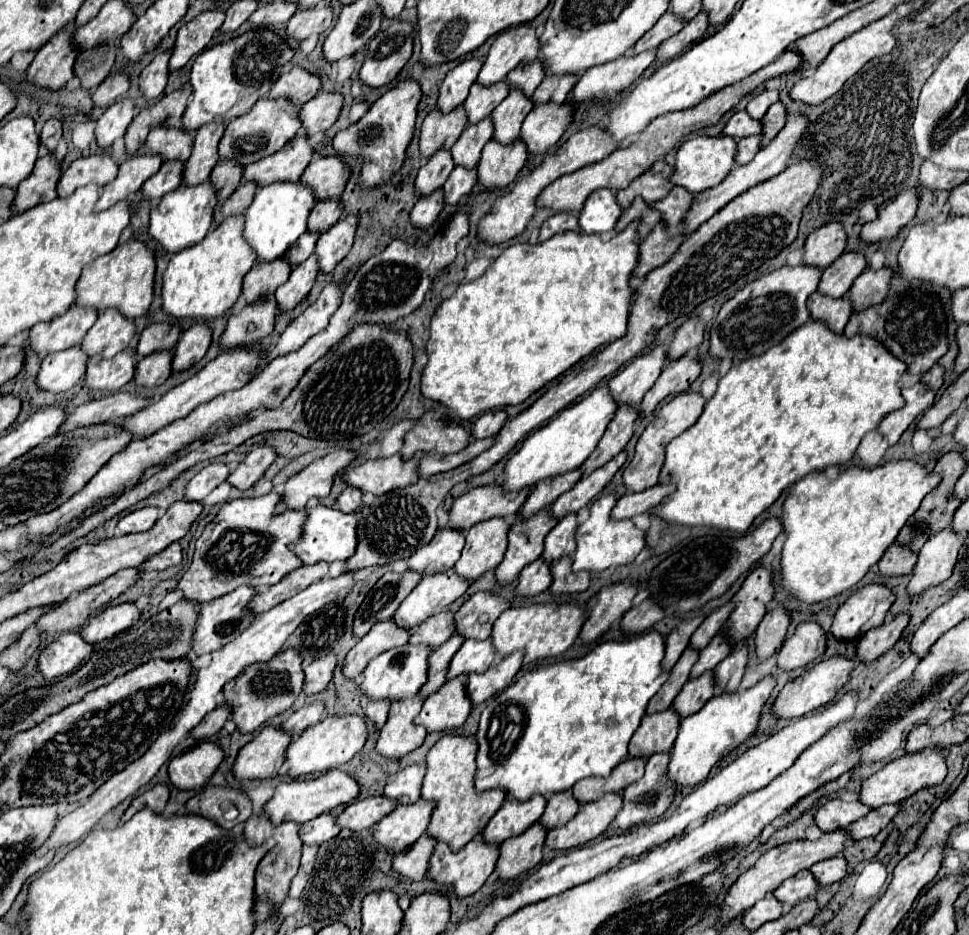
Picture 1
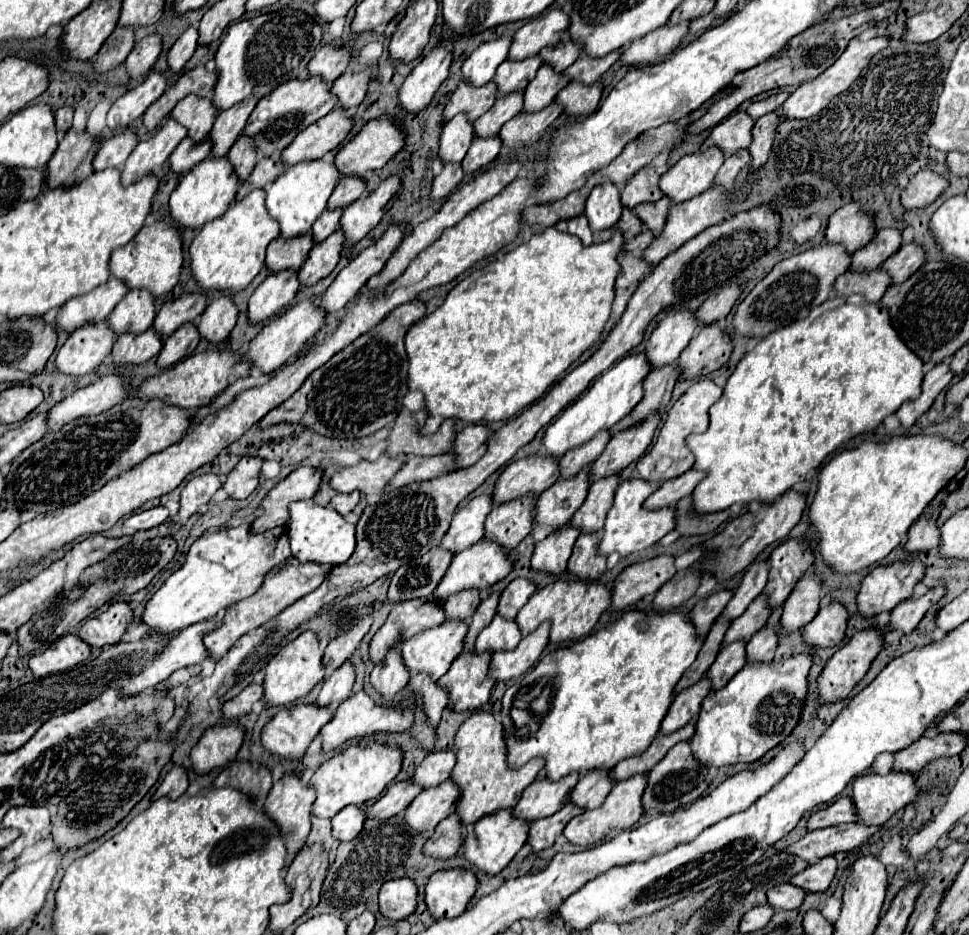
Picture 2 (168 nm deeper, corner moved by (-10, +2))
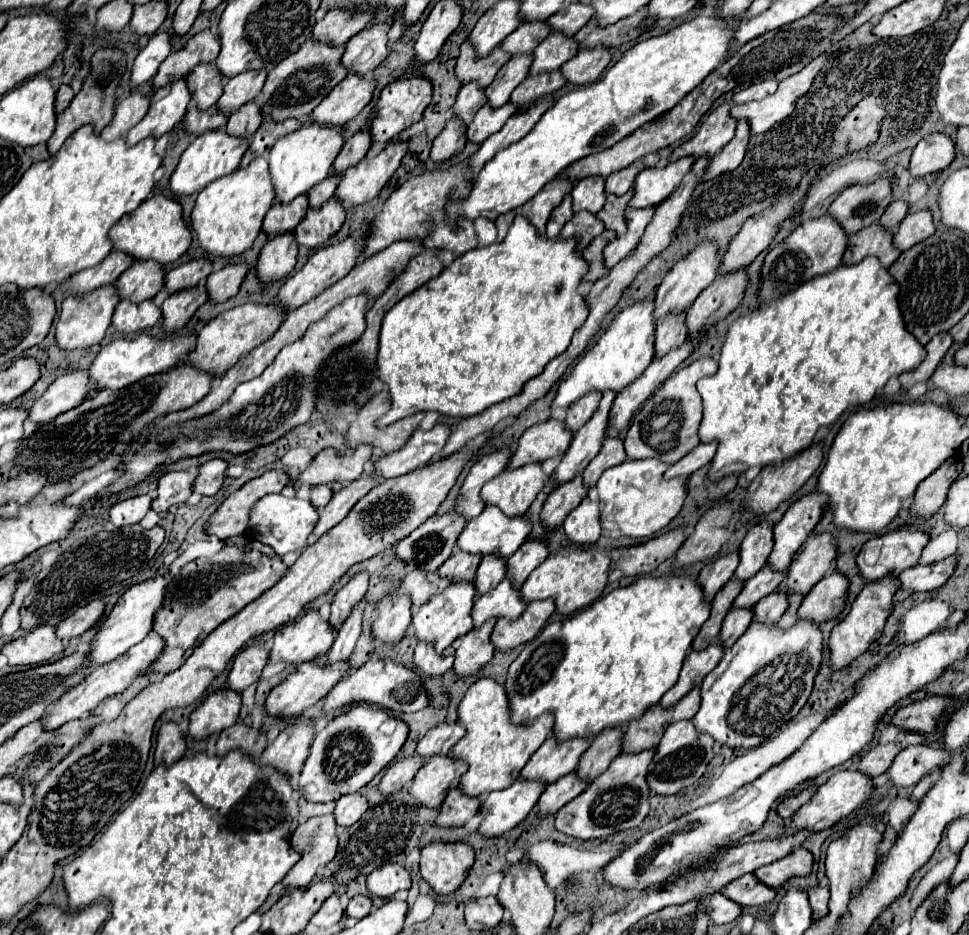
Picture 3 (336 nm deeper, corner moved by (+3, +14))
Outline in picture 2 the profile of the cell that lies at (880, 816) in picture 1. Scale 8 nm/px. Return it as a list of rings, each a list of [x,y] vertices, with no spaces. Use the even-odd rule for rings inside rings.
[[[859,822],[849,824],[837,824],[821,830],[807,832],[805,838],[785,848],[791,854],[801,856],[803,860],[819,860],[825,856],[831,856],[835,852],[851,852],[865,840],[869,840],[875,832],[883,830],[883,826],[867,826]]]

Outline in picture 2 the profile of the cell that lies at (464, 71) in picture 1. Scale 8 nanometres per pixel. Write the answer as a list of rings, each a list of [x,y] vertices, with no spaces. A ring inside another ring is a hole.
[[[497,38],[497,40],[481,44],[463,62],[463,68],[461,68],[463,80],[473,88],[487,84],[493,78],[497,66],[507,58],[509,44],[511,44],[511,38]]]

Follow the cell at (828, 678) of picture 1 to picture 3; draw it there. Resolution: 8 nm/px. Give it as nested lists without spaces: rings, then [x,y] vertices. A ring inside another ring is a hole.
[[[886,576],[878,582],[870,582],[864,586],[864,590],[858,594],[858,598],[854,600],[848,616],[834,626],[832,636],[830,636],[830,664],[832,668],[844,668],[846,664],[850,664],[852,660],[856,660],[860,654],[864,654],[868,650],[868,646],[880,638],[886,618],[892,612],[892,598],[894,594],[900,590],[900,580],[896,576]]]

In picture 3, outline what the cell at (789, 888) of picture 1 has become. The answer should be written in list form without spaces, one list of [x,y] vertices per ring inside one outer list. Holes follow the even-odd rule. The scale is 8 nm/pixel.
[[[746,874],[732,880],[732,884],[724,886],[722,896],[740,904],[742,908],[748,908],[748,906],[764,906],[772,902],[776,896],[776,890],[760,884],[754,874]]]

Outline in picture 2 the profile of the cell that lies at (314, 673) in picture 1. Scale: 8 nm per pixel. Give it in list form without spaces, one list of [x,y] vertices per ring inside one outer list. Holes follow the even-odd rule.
[[[365,616],[363,620],[353,624],[353,628],[349,632],[331,640],[323,654],[323,666],[327,666],[327,670],[337,670],[345,660],[349,660],[349,656],[357,650],[359,642],[367,634],[369,626],[371,626],[371,616]]]

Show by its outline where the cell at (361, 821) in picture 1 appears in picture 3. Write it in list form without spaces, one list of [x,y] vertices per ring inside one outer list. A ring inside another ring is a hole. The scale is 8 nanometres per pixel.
[[[414,754],[414,756],[408,756],[408,758],[400,758],[398,762],[394,762],[394,764],[386,770],[382,782],[378,784],[380,792],[388,796],[388,794],[404,788],[406,784],[412,782],[412,778],[416,776],[416,772],[418,772],[418,768],[420,768],[422,764],[424,764],[424,760],[422,760],[420,756],[416,756],[416,754]]]

